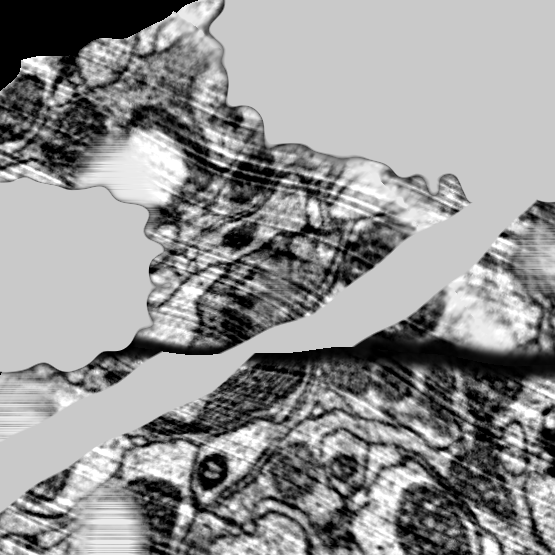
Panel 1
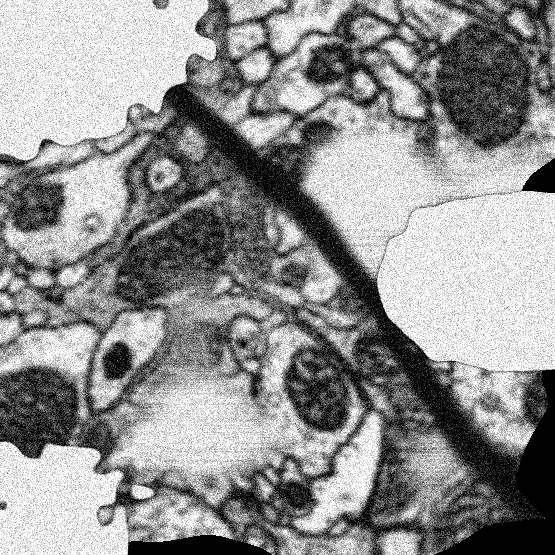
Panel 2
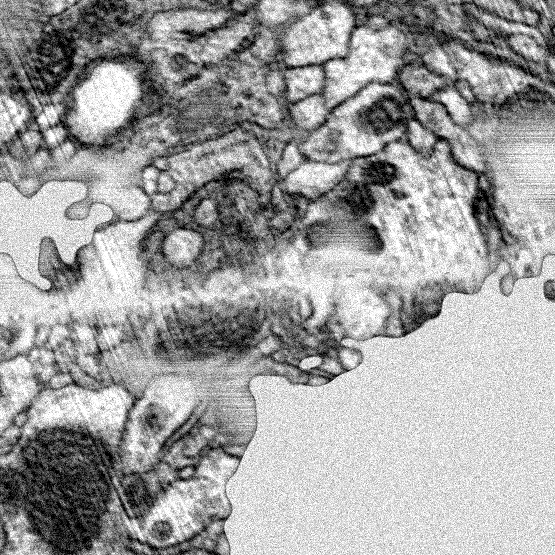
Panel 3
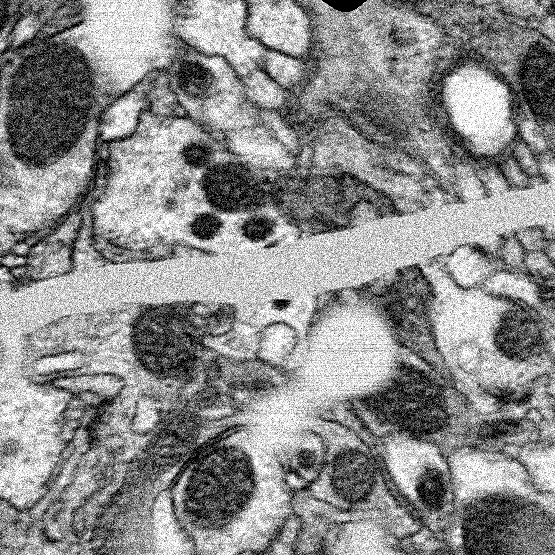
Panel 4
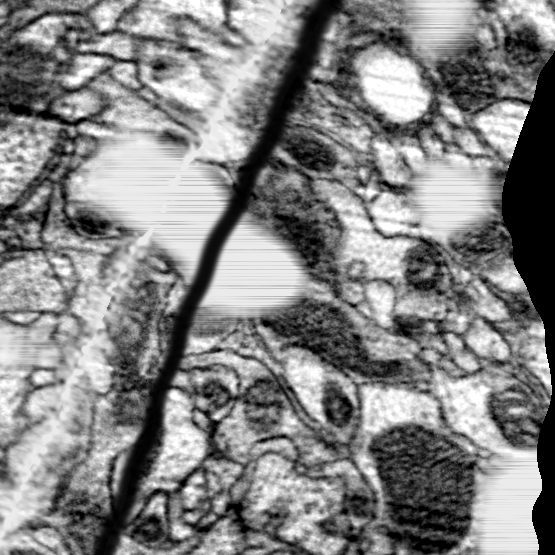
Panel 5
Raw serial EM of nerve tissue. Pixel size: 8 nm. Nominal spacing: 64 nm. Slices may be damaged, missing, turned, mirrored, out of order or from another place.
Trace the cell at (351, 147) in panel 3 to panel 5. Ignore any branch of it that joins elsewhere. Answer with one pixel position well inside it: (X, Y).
(166, 67)

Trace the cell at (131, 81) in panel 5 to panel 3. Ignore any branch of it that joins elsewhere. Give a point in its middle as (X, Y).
(420, 138)

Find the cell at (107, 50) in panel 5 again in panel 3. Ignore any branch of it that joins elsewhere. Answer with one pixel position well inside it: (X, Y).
(416, 79)

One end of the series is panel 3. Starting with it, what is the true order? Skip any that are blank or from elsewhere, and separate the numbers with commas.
3, 2, 4, 1, 5

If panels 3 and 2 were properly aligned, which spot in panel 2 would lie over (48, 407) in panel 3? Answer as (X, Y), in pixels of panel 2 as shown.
(9, 355)

